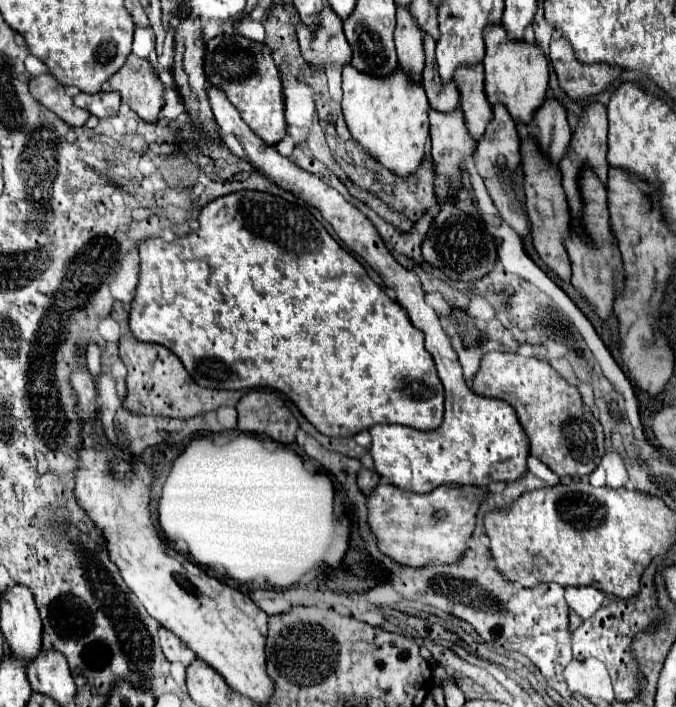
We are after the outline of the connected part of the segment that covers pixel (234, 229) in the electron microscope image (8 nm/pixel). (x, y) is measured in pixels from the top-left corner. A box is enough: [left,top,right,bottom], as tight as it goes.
[129,191,443,437]

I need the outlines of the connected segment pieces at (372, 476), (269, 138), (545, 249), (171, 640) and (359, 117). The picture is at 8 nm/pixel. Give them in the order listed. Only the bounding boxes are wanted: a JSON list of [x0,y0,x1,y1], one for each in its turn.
[[357,469,381,493],[205,35,287,143],[521,139,571,281],[159,629,197,667],[343,65,429,177]]

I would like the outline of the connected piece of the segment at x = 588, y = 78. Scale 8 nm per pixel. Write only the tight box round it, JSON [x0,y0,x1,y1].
[549,39,621,101]

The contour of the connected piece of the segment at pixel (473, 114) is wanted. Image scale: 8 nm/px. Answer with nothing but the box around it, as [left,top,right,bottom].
[455,65,493,141]

